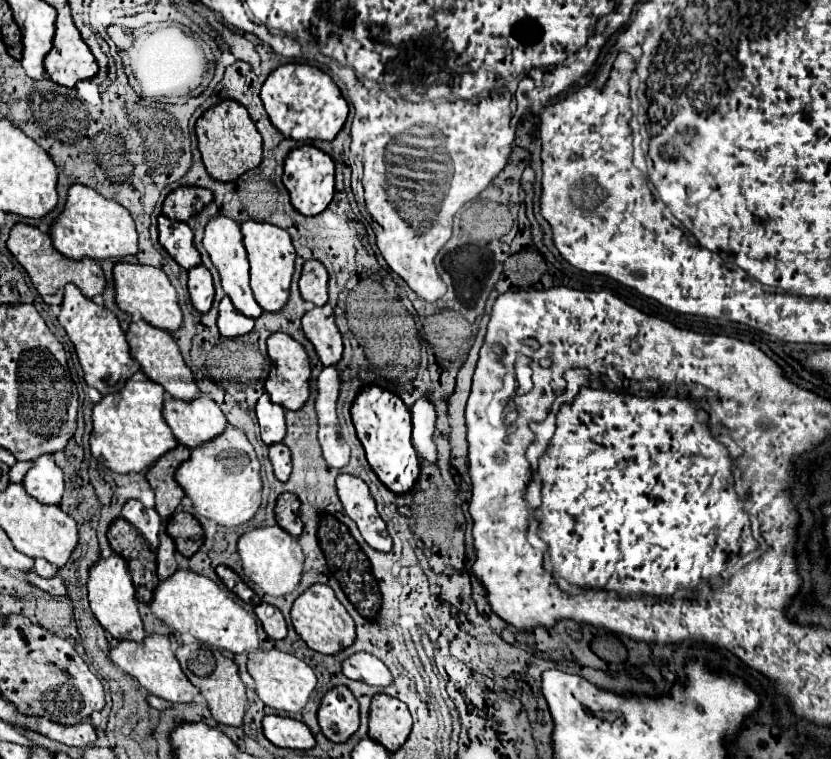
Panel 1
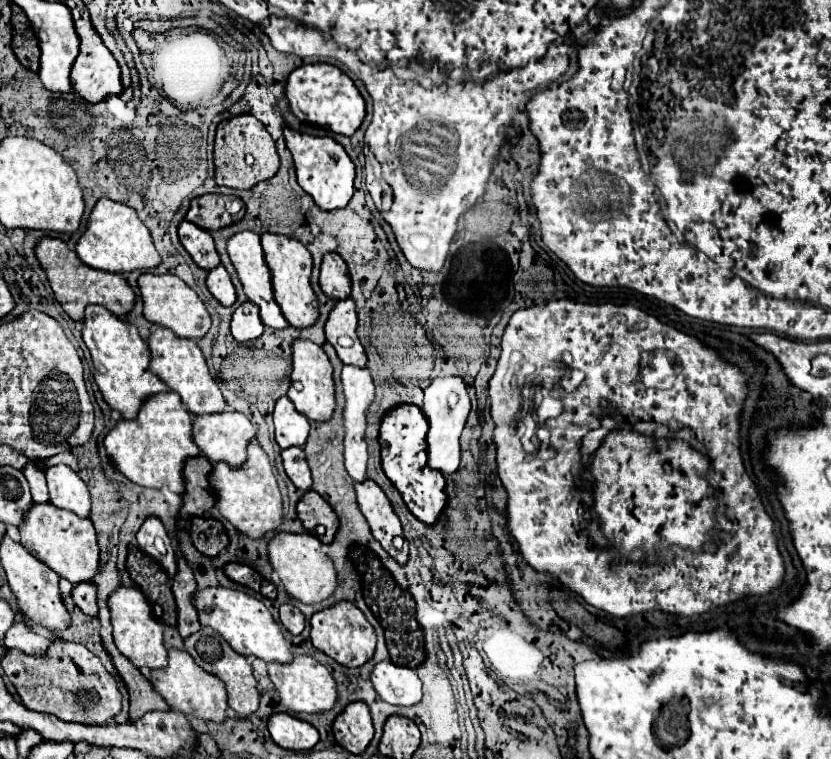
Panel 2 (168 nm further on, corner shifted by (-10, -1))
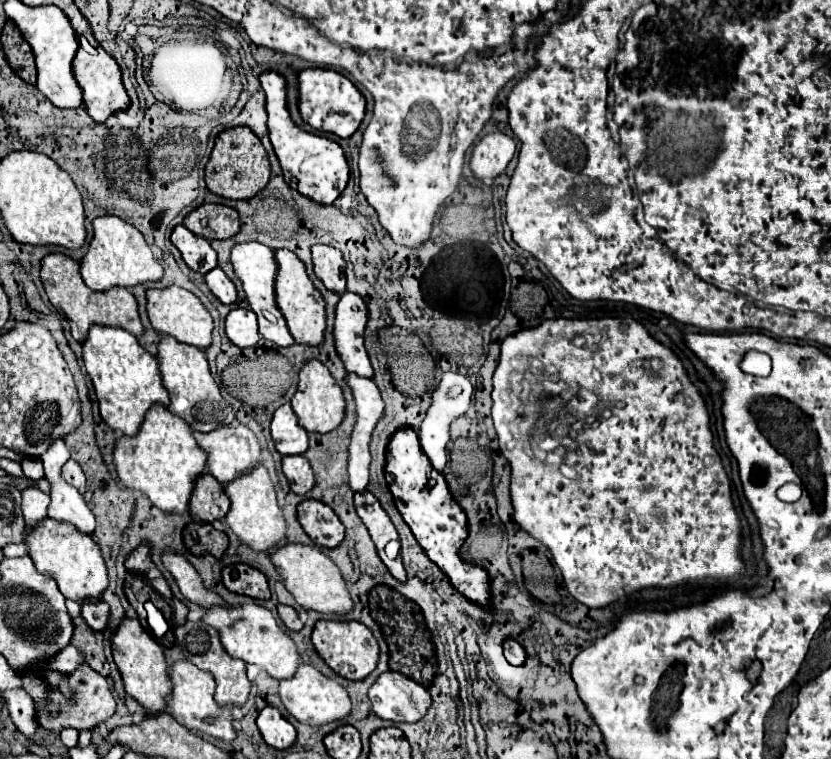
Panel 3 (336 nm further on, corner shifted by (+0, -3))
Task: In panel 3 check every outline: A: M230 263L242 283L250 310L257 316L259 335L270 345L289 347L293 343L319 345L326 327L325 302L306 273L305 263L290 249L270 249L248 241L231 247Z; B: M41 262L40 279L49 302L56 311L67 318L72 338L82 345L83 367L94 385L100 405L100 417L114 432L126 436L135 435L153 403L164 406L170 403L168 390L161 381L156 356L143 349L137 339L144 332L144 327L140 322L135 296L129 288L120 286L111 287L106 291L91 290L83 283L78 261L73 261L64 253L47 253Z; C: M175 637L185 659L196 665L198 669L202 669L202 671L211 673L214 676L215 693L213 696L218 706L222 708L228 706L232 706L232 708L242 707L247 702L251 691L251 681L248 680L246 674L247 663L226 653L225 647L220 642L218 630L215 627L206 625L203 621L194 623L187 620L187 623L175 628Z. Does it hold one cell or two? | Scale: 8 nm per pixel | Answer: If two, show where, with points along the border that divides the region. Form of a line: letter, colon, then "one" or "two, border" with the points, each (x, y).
A: two, border (273, 250), (273, 258), (276, 263), (274, 304), (281, 313), (286, 328), (295, 341)
B: two, border (136, 338), (131, 332), (121, 327), (94, 323), (87, 330), (87, 334), (81, 344)
C: one

